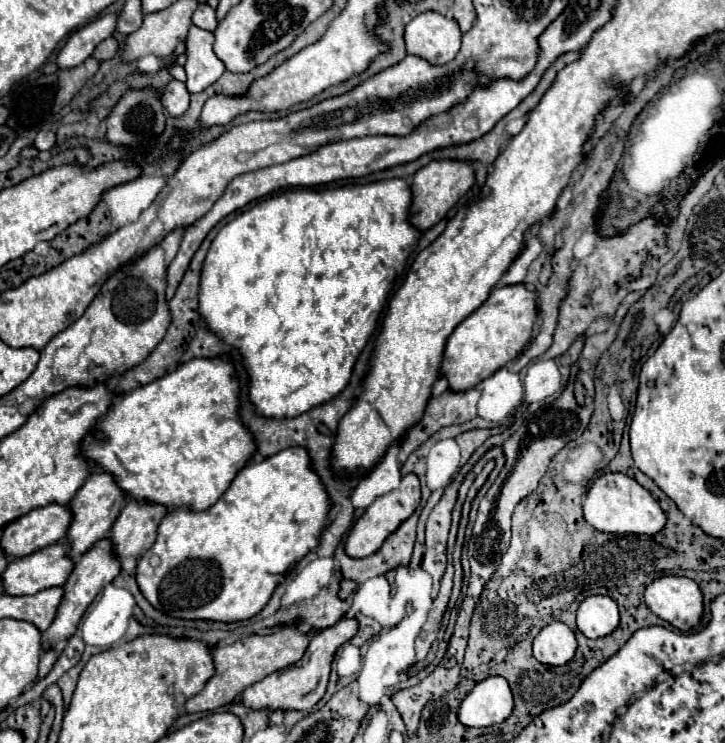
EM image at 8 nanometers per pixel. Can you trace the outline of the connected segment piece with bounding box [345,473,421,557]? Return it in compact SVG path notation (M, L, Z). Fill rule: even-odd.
M407 473L403 479L401 479L401 485L399 489L395 491L389 491L381 497L377 497L369 507L367 511L363 513L363 517L357 519L357 523L351 527L349 531L349 537L347 537L347 543L345 543L345 553L349 557L367 557L371 553L375 553L375 549L379 549L379 545L383 545L383 541L387 539L389 533L393 533L417 507L419 503L419 497L421 497L421 491L419 491L419 479L415 473Z

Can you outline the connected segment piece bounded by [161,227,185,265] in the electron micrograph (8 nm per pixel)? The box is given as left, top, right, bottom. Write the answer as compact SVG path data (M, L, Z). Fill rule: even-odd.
M179 227L179 229L171 231L171 233L167 233L167 237L161 241L161 247L165 249L165 261L167 261L167 265L177 255L179 245L181 245L181 239L183 239L183 233L185 233L185 227Z

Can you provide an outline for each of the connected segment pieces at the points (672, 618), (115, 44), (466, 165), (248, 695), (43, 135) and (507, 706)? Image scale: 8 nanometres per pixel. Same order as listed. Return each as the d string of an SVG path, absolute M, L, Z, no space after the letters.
M663 575L645 589L645 605L679 631L699 625L703 615L703 595L693 579Z
M107 37L103 43L99 43L93 51L93 57L99 59L99 61L105 61L105 59L111 59L117 51L119 51L119 41L115 37Z
M439 159L431 161L429 165L421 167L413 179L411 179L411 189L413 189L413 207L411 207L411 223L425 231L439 223L451 207L475 185L475 169L473 161L461 161L461 159Z
M343 617L333 627L319 631L315 637L311 637L311 643L309 643L303 659L299 659L291 667L287 667L283 671L275 671L271 675L267 675L265 679L257 681L255 685L247 687L243 691L243 703L247 707L253 707L253 709L283 709L283 711L287 711L287 709L311 709L325 695L335 651L343 643L347 643L351 637L355 637L357 631L359 631L359 621L355 617Z
M39 131L39 133L37 133L37 139L35 139L35 147L37 147L39 151L43 151L43 149L53 149L55 141L57 141L57 135L55 135L53 131Z
M487 677L461 701L459 721L465 727L489 727L503 723L513 711L513 695L503 677Z

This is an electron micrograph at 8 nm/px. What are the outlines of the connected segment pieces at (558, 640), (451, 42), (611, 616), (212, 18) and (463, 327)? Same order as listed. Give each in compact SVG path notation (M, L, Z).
M551 623L533 641L533 657L545 665L565 665L575 655L575 633L565 623Z
M435 11L421 13L409 21L403 39L409 55L421 57L431 65L449 63L461 49L459 25Z
M587 597L577 609L577 627L589 639L613 633L619 625L617 603L611 597Z
M201 3L197 7L197 11L193 13L193 25L197 25L199 29L205 29L205 31L215 31L217 25L219 25L219 19L215 15L215 11L207 5L207 3Z
M523 283L495 287L489 299L461 321L447 339L441 375L449 379L451 391L467 391L505 367L529 343L537 321L537 293Z

